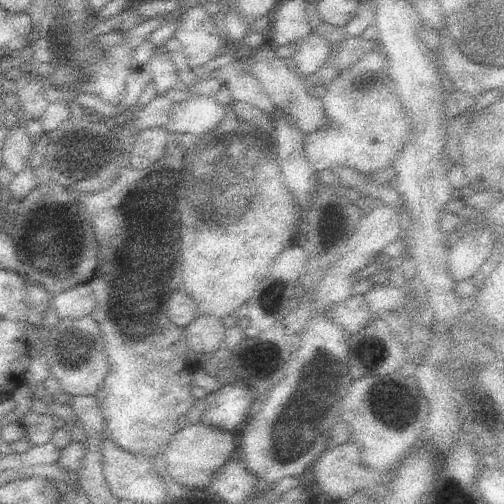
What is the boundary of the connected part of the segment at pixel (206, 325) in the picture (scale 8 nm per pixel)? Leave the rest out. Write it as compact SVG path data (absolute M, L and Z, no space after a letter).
M197 316L184 328L191 350L196 354L216 352L225 347L224 323L215 316Z

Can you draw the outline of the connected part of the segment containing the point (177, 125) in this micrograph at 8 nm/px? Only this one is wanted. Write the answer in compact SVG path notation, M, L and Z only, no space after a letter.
M192 93L192 98L176 101L165 127L171 133L190 133L197 139L220 128L224 120L227 120L225 107L217 101L217 97Z

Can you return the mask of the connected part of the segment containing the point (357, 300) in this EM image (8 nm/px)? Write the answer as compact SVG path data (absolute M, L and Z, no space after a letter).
M355 294L354 298L346 302L337 302L330 306L328 310L328 320L340 324L347 328L351 335L358 334L363 328L366 328L372 320L372 310L364 294Z

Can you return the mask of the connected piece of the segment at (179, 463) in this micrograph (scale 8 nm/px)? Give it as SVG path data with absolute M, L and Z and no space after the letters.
M200 421L198 424L187 422L182 430L177 430L164 452L166 474L184 488L210 488L216 473L239 452L234 452L236 440L230 431L212 428Z

